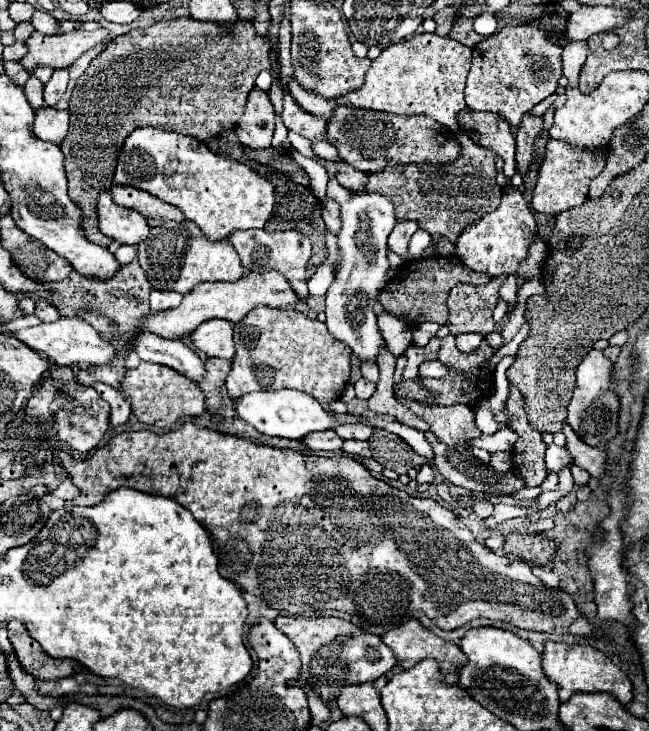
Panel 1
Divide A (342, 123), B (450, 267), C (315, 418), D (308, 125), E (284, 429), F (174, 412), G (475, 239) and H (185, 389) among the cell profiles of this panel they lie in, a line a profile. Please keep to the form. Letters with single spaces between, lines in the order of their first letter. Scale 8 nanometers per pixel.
A
B
C E
D
F H
G

